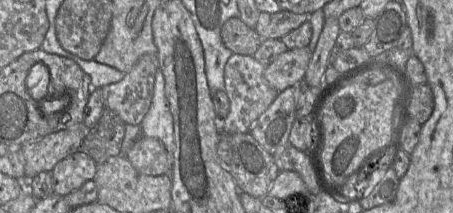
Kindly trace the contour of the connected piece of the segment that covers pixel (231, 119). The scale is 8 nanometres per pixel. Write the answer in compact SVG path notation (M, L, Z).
M232 54L224 70L225 92L229 99L229 113L220 120L222 133L248 133L258 117L271 105L280 92L272 88L264 77L265 66L253 56Z

